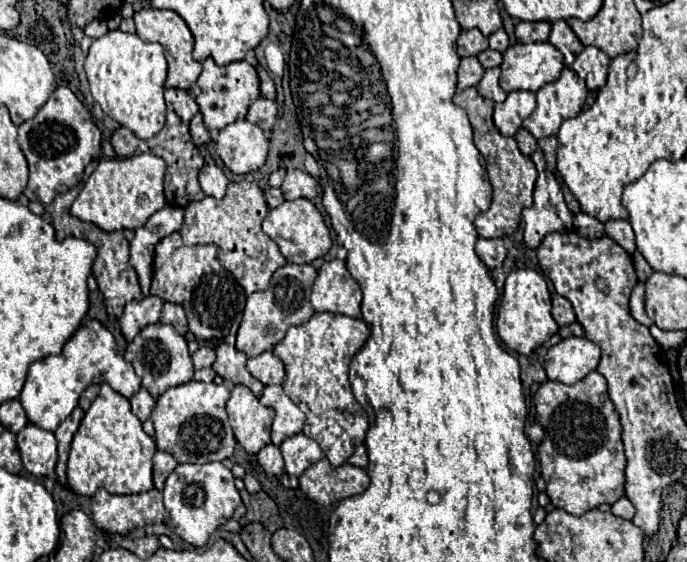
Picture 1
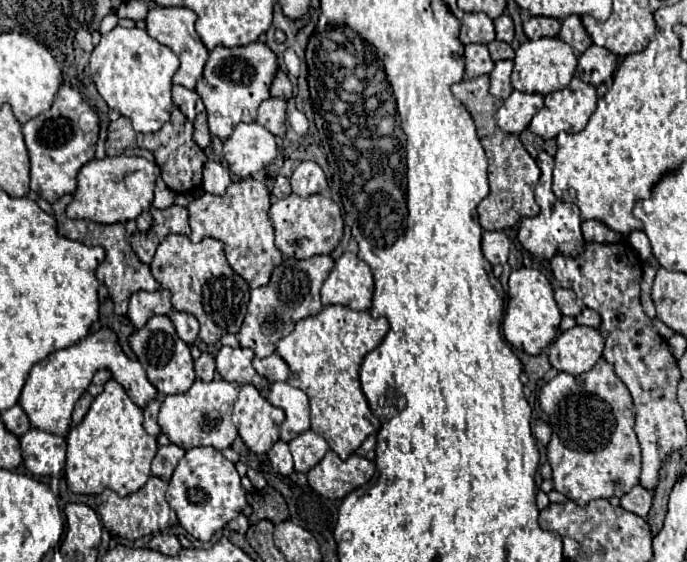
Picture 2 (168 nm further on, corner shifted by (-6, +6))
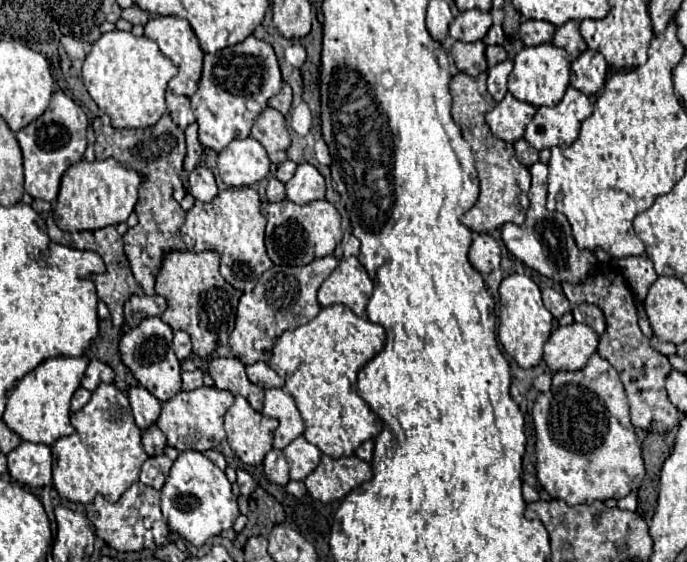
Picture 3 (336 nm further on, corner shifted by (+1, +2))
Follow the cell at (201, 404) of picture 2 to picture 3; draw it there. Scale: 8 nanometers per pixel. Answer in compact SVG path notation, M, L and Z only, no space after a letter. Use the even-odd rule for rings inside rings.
M199 387L195 391L179 391L173 399L161 405L161 415L157 427L165 433L167 445L177 451L209 451L215 449L225 439L223 417L233 405L233 395L229 391L219 391L215 387Z

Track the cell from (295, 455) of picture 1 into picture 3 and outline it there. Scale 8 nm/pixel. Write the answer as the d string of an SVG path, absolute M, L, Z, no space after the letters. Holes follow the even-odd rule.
M297 437L295 441L291 441L285 449L285 459L291 467L291 479L299 479L303 481L319 463L321 459L321 451L311 445L305 437Z

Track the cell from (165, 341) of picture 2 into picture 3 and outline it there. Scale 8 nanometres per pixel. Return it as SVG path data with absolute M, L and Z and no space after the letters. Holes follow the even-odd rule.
M145 317L133 331L123 335L119 343L123 363L133 371L139 385L143 385L159 401L169 401L181 391L181 365L173 351L173 329L161 317Z

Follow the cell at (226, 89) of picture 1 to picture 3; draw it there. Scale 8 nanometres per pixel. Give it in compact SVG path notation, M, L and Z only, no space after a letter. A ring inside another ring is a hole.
M253 35L243 43L221 49L213 55L207 53L199 89L191 97L191 107L199 123L201 145L219 153L233 139L247 137L255 117L267 107L269 97L281 91L281 85L281 71L273 47Z

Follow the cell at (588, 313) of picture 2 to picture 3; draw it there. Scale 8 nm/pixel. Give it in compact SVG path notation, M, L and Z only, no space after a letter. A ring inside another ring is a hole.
M579 305L572 310L575 322L585 323L589 325L597 335L601 335L605 331L605 319L599 307L595 305Z

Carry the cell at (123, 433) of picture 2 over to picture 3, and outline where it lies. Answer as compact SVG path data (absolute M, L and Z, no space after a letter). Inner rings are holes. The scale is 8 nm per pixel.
M103 383L91 395L91 401L81 411L71 415L71 425L75 427L75 433L57 439L55 445L51 447L53 449L53 483L57 493L75 503L91 503L97 493L101 493L111 503L119 501L119 497L135 481L139 481L141 465L147 459L147 453L143 451L143 445L141 445L141 431L135 425L127 397L115 385Z

